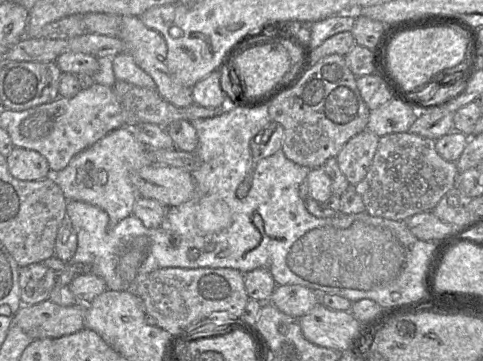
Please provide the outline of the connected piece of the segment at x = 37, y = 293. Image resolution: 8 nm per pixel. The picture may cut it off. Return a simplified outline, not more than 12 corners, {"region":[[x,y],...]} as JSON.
{"region":[[41,263],[19,268],[22,305],[48,299],[57,273]]}

